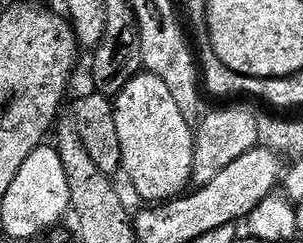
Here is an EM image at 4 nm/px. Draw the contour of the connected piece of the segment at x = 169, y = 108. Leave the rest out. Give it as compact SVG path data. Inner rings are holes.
M141 71L130 82L126 82L126 86L115 96L114 107L118 142L122 142L122 172L123 175L128 175L133 190L144 202L167 202L181 195L192 179L196 141L193 125L184 117L182 110L178 110L178 102L174 102L174 94L170 94L166 82L162 82L162 78L158 78L153 72Z

